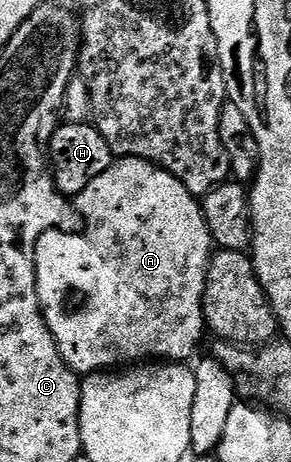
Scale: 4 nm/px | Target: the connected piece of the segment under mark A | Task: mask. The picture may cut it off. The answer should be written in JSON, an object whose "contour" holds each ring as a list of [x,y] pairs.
{"contour":[[[119,158],[110,164],[110,168],[88,189],[84,189],[76,197],[76,206],[82,212],[84,228],[83,235],[64,231],[45,231],[38,239],[34,250],[36,261],[36,291],[40,297],[40,309],[60,353],[67,365],[74,370],[75,375],[85,377],[96,371],[109,371],[121,368],[123,365],[133,364],[135,361],[190,361],[195,358],[194,350],[202,339],[202,331],[207,330],[206,318],[202,302],[206,288],[206,274],[210,268],[212,254],[212,240],[208,233],[208,225],[204,221],[202,204],[184,184],[163,167],[157,167],[147,159]]]}

